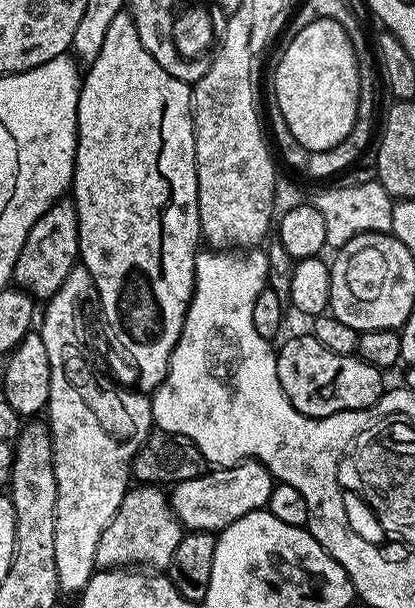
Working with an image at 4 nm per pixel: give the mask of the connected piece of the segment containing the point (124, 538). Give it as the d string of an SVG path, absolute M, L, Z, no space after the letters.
M131 486L124 501L120 501L120 509L116 509L116 517L112 517L108 529L100 536L100 545L96 545L95 568L130 569L135 565L169 568L172 553L176 553L176 545L180 545L183 534L182 522L174 516L169 494L161 486Z

